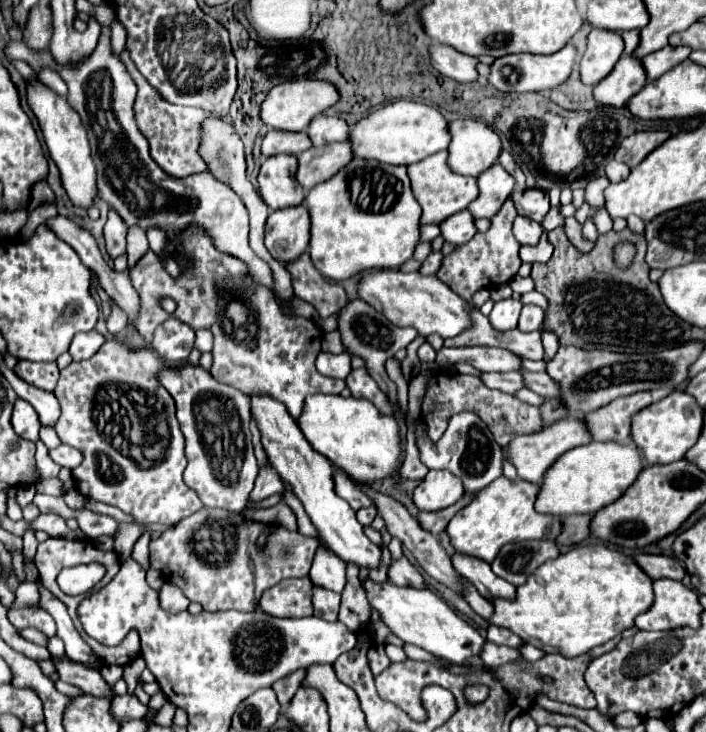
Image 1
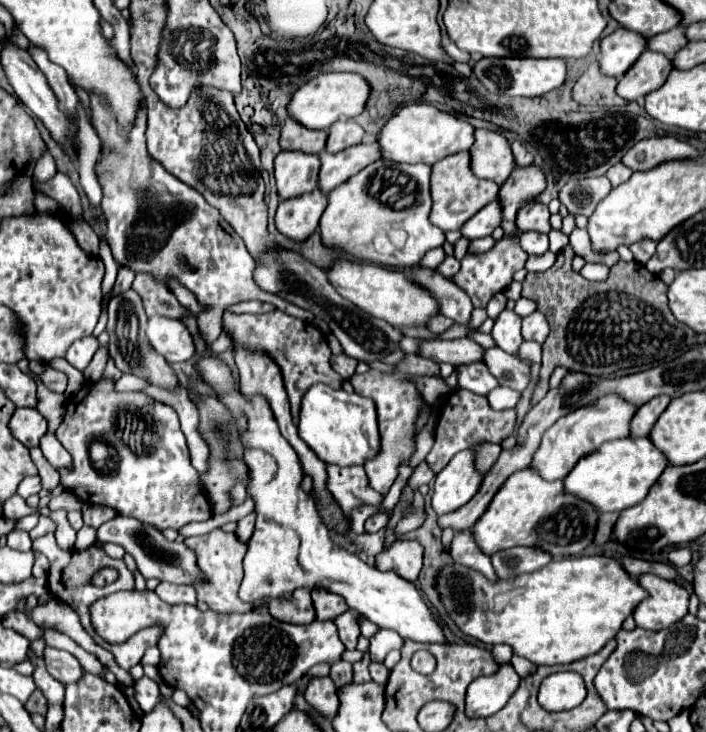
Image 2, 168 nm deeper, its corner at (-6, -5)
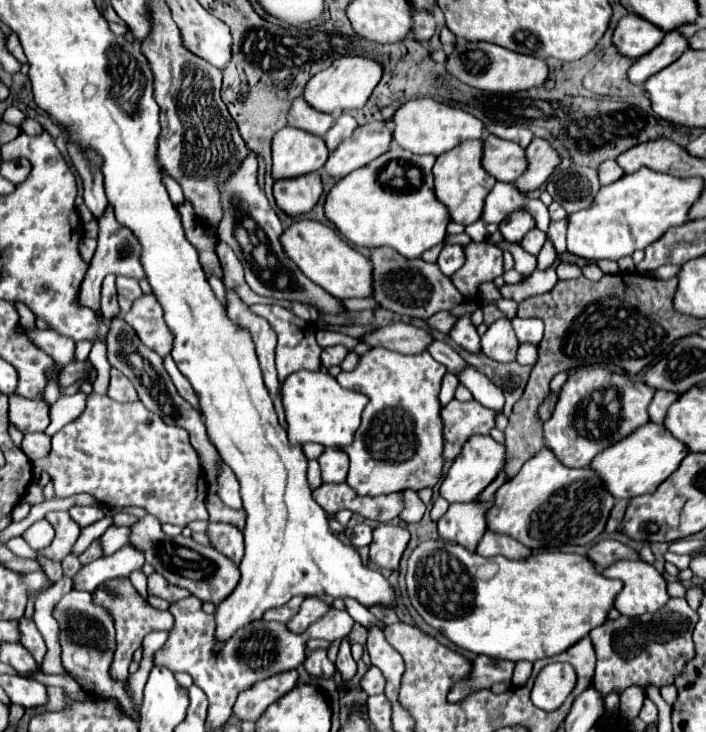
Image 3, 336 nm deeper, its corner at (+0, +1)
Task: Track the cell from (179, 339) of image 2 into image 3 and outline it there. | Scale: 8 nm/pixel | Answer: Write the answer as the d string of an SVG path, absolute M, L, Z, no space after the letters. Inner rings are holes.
M142 294L140 298L136 298L132 308L122 318L128 326L134 328L144 346L154 350L162 358L164 354L170 354L174 338L164 322L164 310L152 294Z

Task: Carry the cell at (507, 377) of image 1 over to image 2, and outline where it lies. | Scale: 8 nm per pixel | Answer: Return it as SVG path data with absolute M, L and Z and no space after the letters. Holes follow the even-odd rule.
M476 362L476 364L466 364L456 368L458 370L458 384L460 388L466 388L474 394L488 394L494 388L498 388L498 380L494 380L494 376L490 376L490 370L486 368L486 364Z

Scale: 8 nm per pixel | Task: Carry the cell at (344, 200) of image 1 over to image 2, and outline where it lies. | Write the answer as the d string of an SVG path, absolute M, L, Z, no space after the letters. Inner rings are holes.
M376 160L328 194L328 206L320 218L320 238L330 250L348 252L352 258L408 268L422 256L444 244L444 232L428 220L430 214L430 166Z

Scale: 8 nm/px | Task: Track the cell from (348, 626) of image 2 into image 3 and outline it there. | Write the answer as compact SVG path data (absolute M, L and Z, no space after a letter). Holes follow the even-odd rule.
M344 638L342 644L340 644L340 652L338 652L338 658L336 658L336 670L340 672L340 676L342 676L344 682L352 680L354 674L356 674L356 662L352 660L348 638Z

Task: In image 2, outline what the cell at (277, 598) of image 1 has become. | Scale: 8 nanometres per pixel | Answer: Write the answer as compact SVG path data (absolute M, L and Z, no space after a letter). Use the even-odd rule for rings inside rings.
M298 588L298 592L290 596L290 600L270 600L268 610L276 620L290 624L310 624L316 620L314 604L306 588Z

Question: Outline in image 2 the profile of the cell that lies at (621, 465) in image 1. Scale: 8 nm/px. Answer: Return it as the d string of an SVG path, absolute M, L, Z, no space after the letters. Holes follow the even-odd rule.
M622 438L602 444L600 450L594 454L590 452L590 456L582 456L570 476L564 478L564 488L572 496L594 504L598 512L622 512L638 504L648 494L650 486L658 480L666 466L668 460L654 444L650 444L648 438Z

